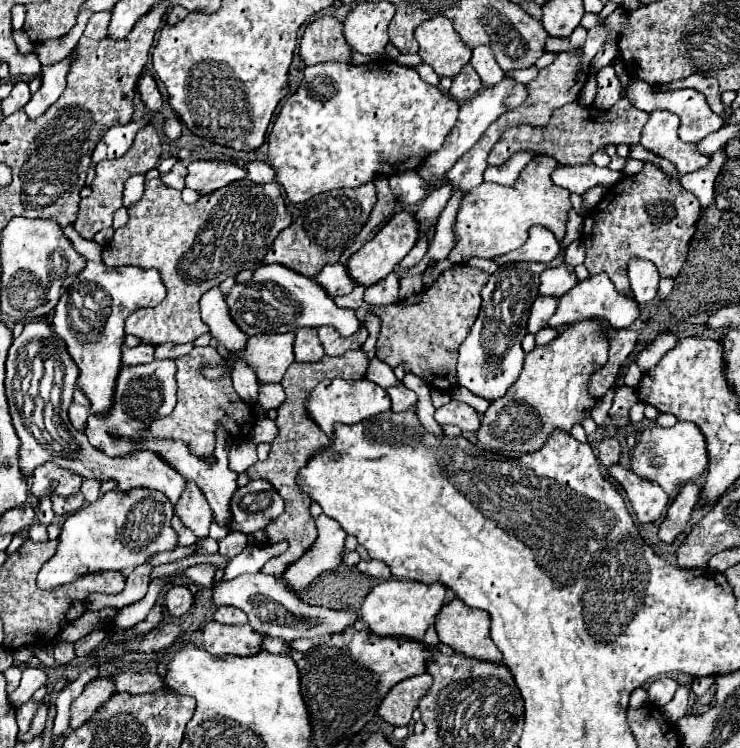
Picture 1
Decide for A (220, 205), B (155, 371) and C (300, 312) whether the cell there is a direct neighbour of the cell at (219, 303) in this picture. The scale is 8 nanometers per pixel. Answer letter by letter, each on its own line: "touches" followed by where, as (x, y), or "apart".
A: touches (199, 307)
B: apart
C: touches (232, 318)

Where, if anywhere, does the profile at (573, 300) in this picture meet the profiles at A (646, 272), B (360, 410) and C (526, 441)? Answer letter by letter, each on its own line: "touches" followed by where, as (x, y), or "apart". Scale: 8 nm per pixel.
A: touches (637, 302)
B: apart
C: touches (585, 319)

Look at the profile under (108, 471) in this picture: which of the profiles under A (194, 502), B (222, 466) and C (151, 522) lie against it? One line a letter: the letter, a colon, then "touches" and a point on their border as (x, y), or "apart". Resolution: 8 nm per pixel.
A: touches (181, 493)
B: touches (164, 460)
C: touches (147, 488)

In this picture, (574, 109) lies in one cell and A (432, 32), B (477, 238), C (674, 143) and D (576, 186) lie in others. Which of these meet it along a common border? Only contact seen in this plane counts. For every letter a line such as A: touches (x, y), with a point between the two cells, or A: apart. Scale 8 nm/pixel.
A: apart
B: touches (550, 156)
C: touches (643, 128)
D: touches (576, 164)

